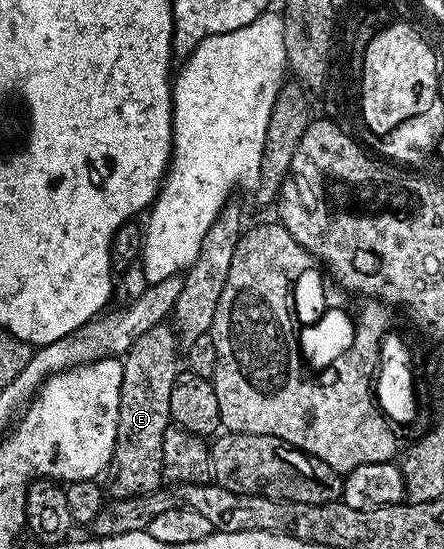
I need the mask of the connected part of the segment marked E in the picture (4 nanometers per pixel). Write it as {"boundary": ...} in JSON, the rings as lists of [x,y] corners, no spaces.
{"boundary":[[[169,324],[143,332],[123,356],[123,380],[119,392],[119,420],[115,448],[107,471],[110,499],[134,498],[163,485],[163,436],[171,424],[171,388],[179,373],[177,335]]]}

